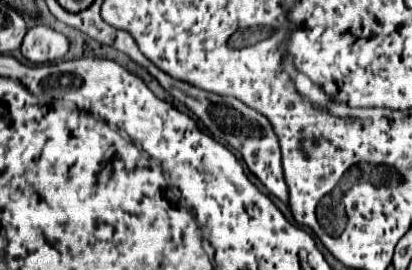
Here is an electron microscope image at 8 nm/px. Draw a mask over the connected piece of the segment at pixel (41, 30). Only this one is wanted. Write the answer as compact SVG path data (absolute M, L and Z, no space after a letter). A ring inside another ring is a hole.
M45 25L31 27L23 39L21 53L32 64L48 64L59 61L69 51L69 39Z

